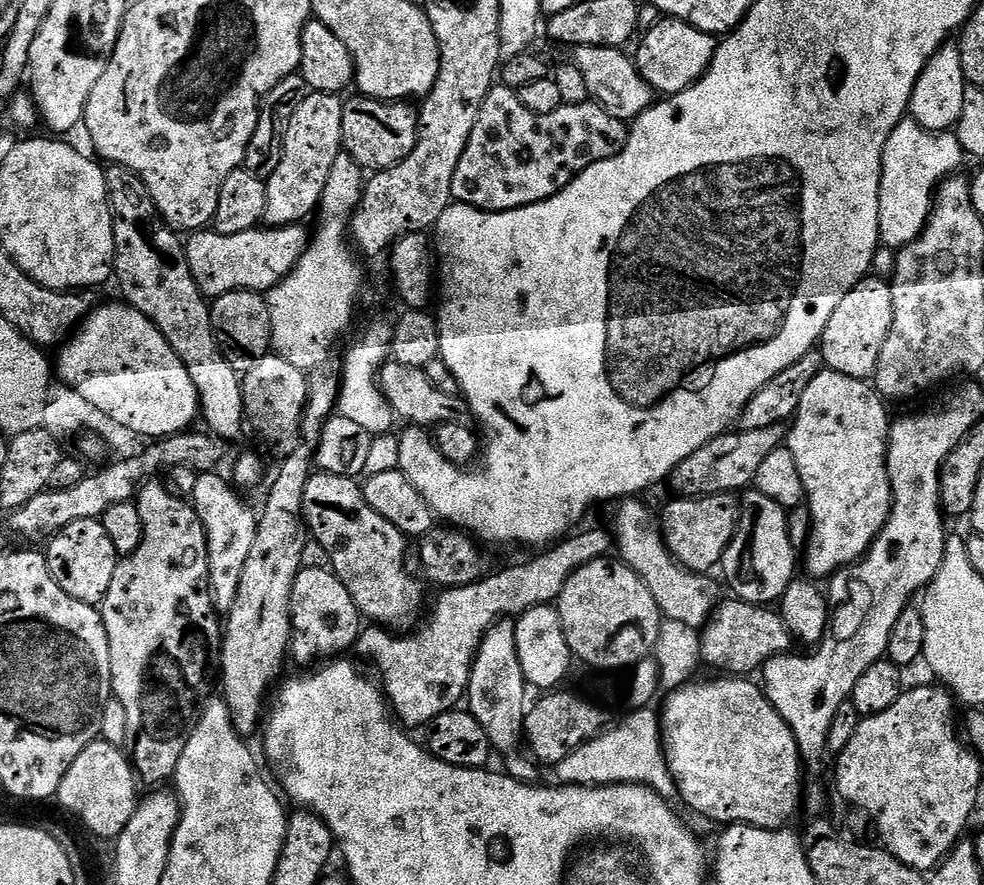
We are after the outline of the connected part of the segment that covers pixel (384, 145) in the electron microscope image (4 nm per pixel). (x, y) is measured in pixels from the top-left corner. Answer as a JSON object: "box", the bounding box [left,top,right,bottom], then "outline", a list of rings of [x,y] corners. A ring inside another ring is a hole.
{"box":[342,94,418,170],"outline":[[[359,94],[347,97],[342,110],[343,151],[353,156],[365,170],[389,168],[402,162],[402,158],[414,150],[418,135],[418,112],[412,107],[408,102],[375,100]]]}

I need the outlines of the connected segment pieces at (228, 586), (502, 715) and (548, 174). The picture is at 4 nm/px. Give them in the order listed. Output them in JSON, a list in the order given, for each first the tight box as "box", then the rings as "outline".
[{"box":[192,471,258,612],"outline":[[[217,471],[199,473],[192,504],[207,534],[208,578],[213,590],[213,601],[219,611],[227,612],[233,606],[242,569],[254,544],[258,516],[240,498],[241,493],[220,475]]]},{"box":[466,618,530,753],"outline":[[[505,618],[496,621],[490,631],[484,635],[480,648],[476,652],[476,661],[472,664],[472,673],[466,693],[466,708],[472,713],[474,718],[482,725],[482,730],[486,730],[486,738],[490,738],[493,749],[497,753],[512,752],[519,744],[522,744],[524,736],[524,717],[526,715],[526,704],[524,699],[530,693],[529,685],[522,674],[522,662],[518,662],[518,642],[516,641],[516,620]]]},{"box":[452,86,629,212],"outline":[[[493,86],[488,92],[488,97],[482,102],[482,110],[478,114],[478,122],[474,122],[474,130],[466,142],[466,150],[462,150],[462,162],[458,162],[458,170],[454,170],[454,186],[452,187],[452,198],[455,203],[469,204],[475,208],[482,209],[483,212],[509,212],[515,208],[525,208],[531,204],[537,204],[543,200],[550,199],[554,194],[558,194],[571,180],[582,170],[602,162],[606,158],[614,158],[626,146],[628,141],[629,125],[623,120],[614,118],[614,114],[607,112],[601,104],[589,102],[586,104],[563,104],[554,114],[534,114],[526,110],[520,101],[520,93],[514,88],[503,86]]]}]

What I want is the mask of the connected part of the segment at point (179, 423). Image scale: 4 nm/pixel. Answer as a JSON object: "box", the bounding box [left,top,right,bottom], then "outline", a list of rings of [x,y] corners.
{"box":[54,302,198,438],"outline":[[[127,302],[119,303],[93,307],[71,339],[59,349],[60,357],[54,360],[59,383],[73,388],[107,417],[144,437],[163,438],[189,431],[195,425],[192,423],[198,420],[198,401],[194,382],[190,382],[190,374],[186,374],[186,366],[182,366],[178,354],[174,354],[150,318]]]}

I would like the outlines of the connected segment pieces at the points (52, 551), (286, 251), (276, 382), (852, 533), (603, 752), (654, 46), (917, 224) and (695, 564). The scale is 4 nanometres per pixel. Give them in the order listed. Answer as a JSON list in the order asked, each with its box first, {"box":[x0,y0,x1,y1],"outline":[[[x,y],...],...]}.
[{"box":[46,520,118,606],"outline":[[[83,520],[66,526],[47,541],[46,548],[50,574],[54,582],[58,582],[58,586],[62,586],[66,594],[70,594],[70,598],[93,606],[104,601],[106,590],[110,590],[110,581],[114,579],[118,557],[114,542],[110,542],[110,534],[106,534],[100,520]]]},{"box":[184,224,308,298],"outline":[[[291,224],[285,228],[257,226],[242,234],[218,234],[214,230],[196,230],[187,237],[184,253],[194,274],[194,282],[205,298],[231,292],[267,294],[277,288],[294,270],[308,248],[307,227]]]},{"box":[243,356,308,460],"outline":[[[263,356],[243,375],[243,402],[247,425],[264,440],[269,450],[281,460],[294,452],[302,442],[300,420],[308,400],[308,379],[305,371],[286,362],[281,356]]]},{"box":[786,370,892,578],"outline":[[[831,370],[819,372],[814,378],[814,382],[810,382],[810,386],[806,386],[806,391],[802,393],[802,402],[798,402],[798,410],[786,432],[786,447],[794,454],[794,462],[798,462],[798,474],[802,474],[806,507],[812,515],[812,534],[808,537],[806,545],[808,557],[805,560],[803,557],[802,560],[803,567],[804,564],[808,567],[809,573],[807,572],[807,575],[809,577],[820,578],[816,576],[824,576],[823,578],[831,578],[840,569],[847,568],[849,564],[855,564],[856,561],[862,559],[868,553],[868,549],[872,546],[872,541],[878,538],[878,534],[886,526],[888,515],[892,509],[892,487],[890,486],[890,478],[888,477],[888,434],[890,431],[890,419],[888,420],[888,412],[884,407],[886,407],[884,397],[876,391],[875,387],[868,380],[850,378],[846,374],[838,374]]]},{"box":[554,707,677,797],"outline":[[[655,707],[637,708],[629,711],[621,728],[609,727],[590,742],[578,746],[562,762],[554,766],[560,784],[645,784],[662,797],[677,795],[676,783],[664,757],[662,739],[662,716]]]},{"box":[634,18,717,97],"outline":[[[660,18],[645,34],[640,49],[634,52],[636,68],[655,93],[665,97],[676,96],[704,77],[706,70],[712,65],[717,43],[717,37],[713,33],[698,30],[681,20]]]},{"box":[878,118,966,250],"outline":[[[911,118],[902,119],[894,126],[882,154],[880,175],[878,230],[883,247],[899,250],[923,234],[936,189],[943,180],[961,171],[963,160],[966,155],[955,131],[931,132]]]},{"box":[659,492,740,573],"outline":[[[719,492],[713,496],[686,496],[669,499],[659,513],[660,531],[670,554],[691,572],[711,573],[712,567],[724,559],[726,550],[736,533],[740,517],[740,502],[735,495]]]}]

